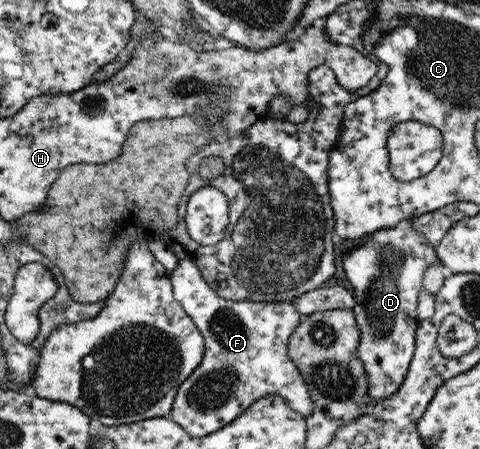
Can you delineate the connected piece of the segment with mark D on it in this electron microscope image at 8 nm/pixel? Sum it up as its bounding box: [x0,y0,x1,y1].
[344,218,438,406]

